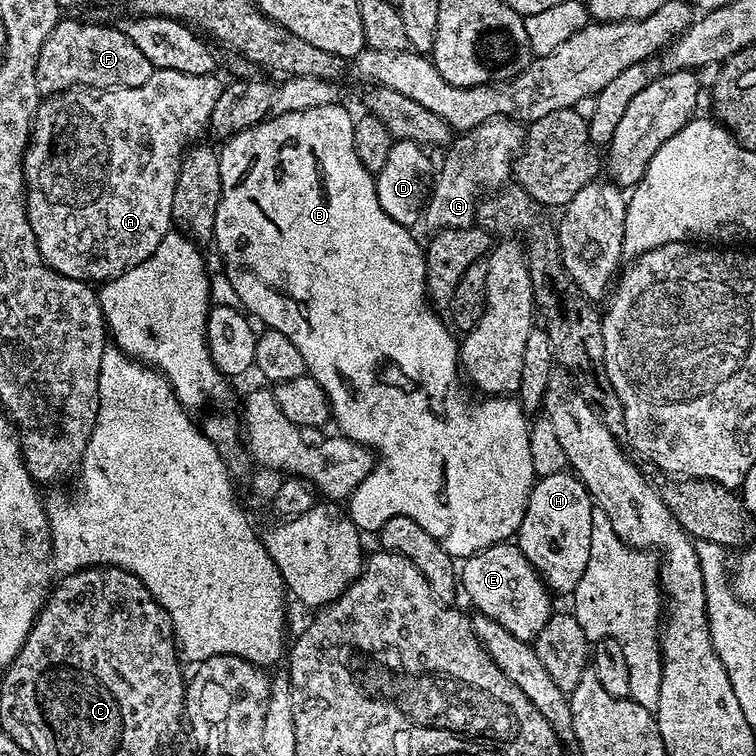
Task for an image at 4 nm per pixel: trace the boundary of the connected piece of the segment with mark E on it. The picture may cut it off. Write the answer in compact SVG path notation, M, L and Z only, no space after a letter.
M519 543L495 544L467 557L459 565L458 584L463 595L464 592L468 595L469 602L488 619L485 621L497 628L504 628L514 634L514 638L535 641L542 626L546 626L550 612L550 589L526 554L522 554Z

